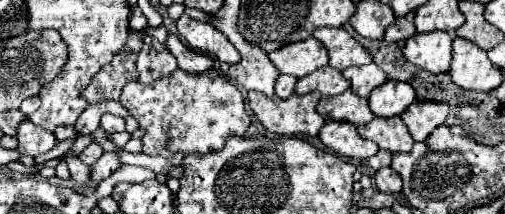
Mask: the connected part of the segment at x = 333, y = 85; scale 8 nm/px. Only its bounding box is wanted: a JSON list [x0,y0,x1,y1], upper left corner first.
[294,65,350,95]

